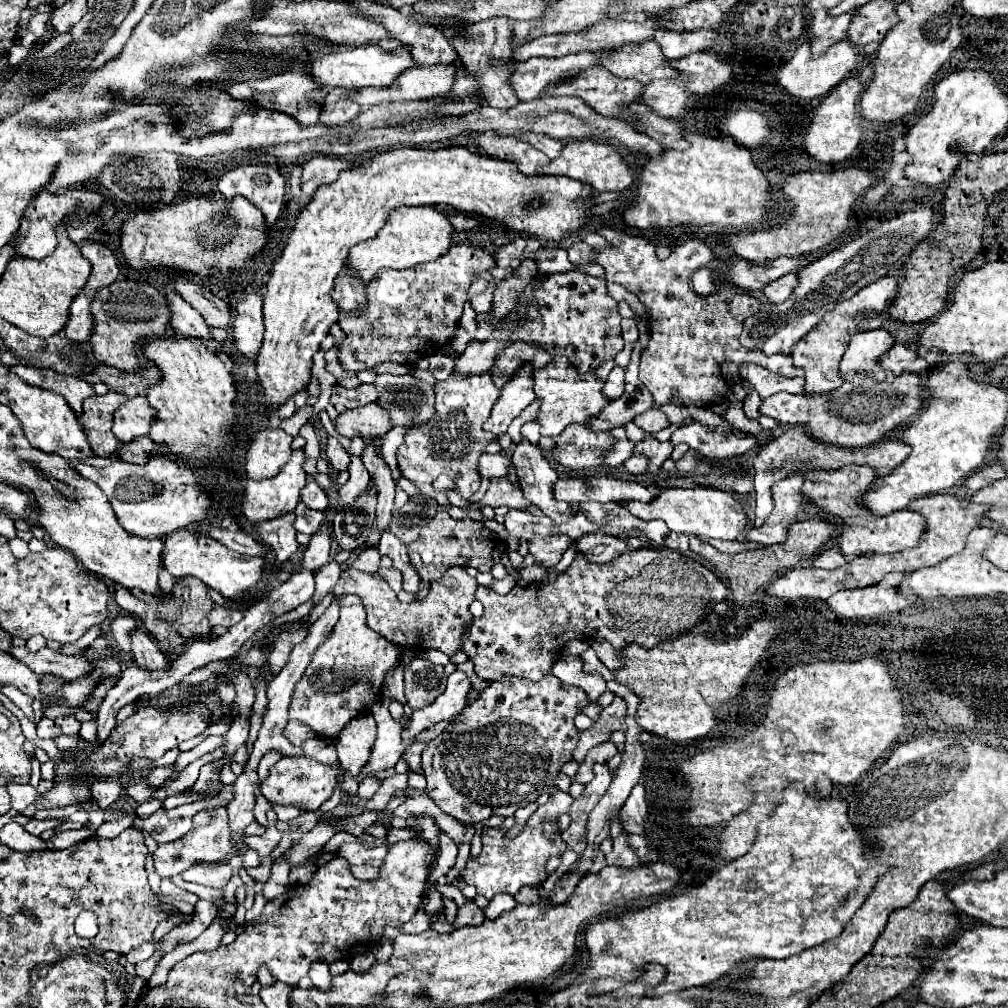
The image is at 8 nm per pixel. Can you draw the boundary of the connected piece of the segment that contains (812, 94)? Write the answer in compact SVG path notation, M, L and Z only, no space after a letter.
M844 39L844 41L838 41L836 45L832 45L824 55L820 55L818 59L812 61L812 57L810 57L810 45L804 41L796 49L794 57L788 63L784 63L774 73L774 83L780 85L780 87L784 87L796 99L810 101L810 99L816 99L816 97L824 97L824 95L828 95L832 91L832 87L836 87L842 79L846 79L848 73L852 73L862 63L862 57L858 57L856 51L858 49Z

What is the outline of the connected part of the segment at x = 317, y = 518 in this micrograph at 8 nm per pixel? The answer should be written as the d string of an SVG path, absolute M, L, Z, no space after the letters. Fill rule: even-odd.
M302 501L298 503L296 511L296 521L294 521L294 529L300 531L300 533L306 533L306 535L312 535L318 531L322 519L324 519L324 513L322 511L312 511L310 507L306 507Z

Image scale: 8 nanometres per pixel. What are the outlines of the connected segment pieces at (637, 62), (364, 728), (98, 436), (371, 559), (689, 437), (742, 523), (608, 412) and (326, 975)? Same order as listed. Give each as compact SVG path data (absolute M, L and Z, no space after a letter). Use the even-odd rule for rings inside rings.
M654 41L628 43L628 47L620 47L620 51L600 51L600 59L604 59L602 67L612 75L636 79L640 83L652 79L676 79L680 75L680 71L666 65L664 55Z
M372 713L352 719L348 727L344 727L344 731L340 731L340 735L334 739L340 765L346 769L346 779L340 785L342 789L340 803L346 803L350 795L358 791L356 777L370 757L370 747L374 745L374 739L376 739L376 721Z
M108 391L104 397L88 397L84 401L84 409L78 419L84 427L84 433L88 433L88 443L94 455L110 457L116 451L118 439L114 437L110 427L112 427L114 411L124 401L126 397L116 391Z
M378 549L364 551L360 555L360 559L354 563L354 569L366 571L366 573L376 573L380 569L380 553L378 553Z
M692 421L690 425L674 431L670 443L672 445L688 443L690 449L700 451L704 457L726 459L726 457L734 457L750 451L754 445L758 445L758 439L750 435L736 437L726 427L726 423L720 423L718 427L710 427L710 425Z
M660 487L660 495L650 503L628 501L624 503L628 511L640 519L662 519L670 531L686 533L686 535L706 535L712 539L734 541L746 529L746 515L742 511L742 503L734 499L734 495L710 487Z
M636 341L632 349L630 365L626 367L626 391L622 397L610 401L608 407L600 411L600 415L594 415L592 421L588 421L588 427L592 427L592 431L608 431L614 427L624 427L638 413L644 413L654 405L650 391L642 387L638 381L638 361L642 351L644 351L644 345Z
M314 963L308 975L310 975L312 983L314 983L318 989L322 989L322 991L328 991L328 989L330 989L330 979L332 979L332 975L330 975L330 971L328 971L328 963Z

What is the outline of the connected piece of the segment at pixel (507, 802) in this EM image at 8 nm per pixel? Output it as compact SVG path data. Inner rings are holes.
M552 675L550 679L536 683L516 677L504 677L490 683L490 687L480 693L480 699L466 707L458 721L454 721L448 731L430 741L422 753L420 765L426 777L428 797L446 815L458 819L464 825L480 823L492 815L514 815L518 807L536 801L548 787L552 787L560 767L572 759L572 751L578 743L574 717L580 713L578 707L588 705L588 701L588 695L580 687L566 685Z

